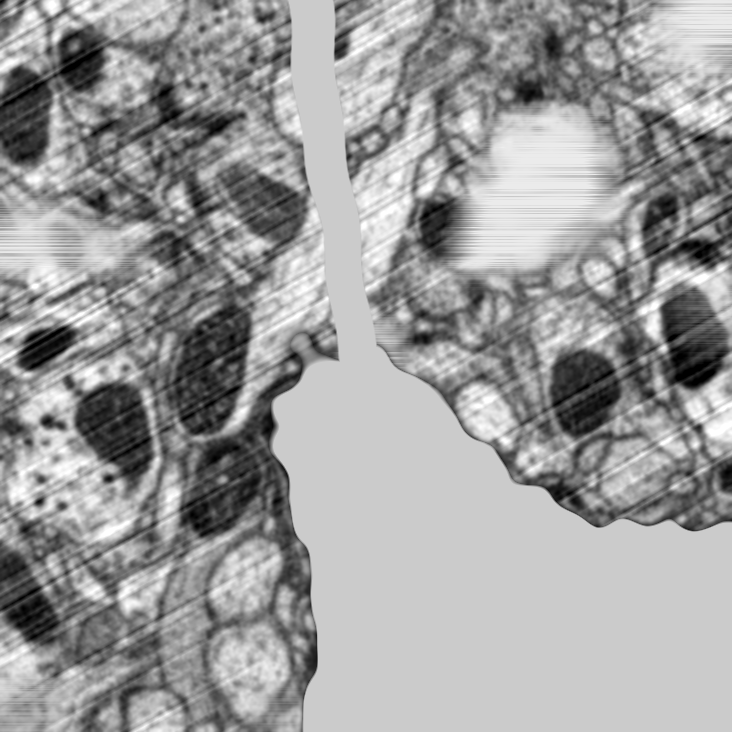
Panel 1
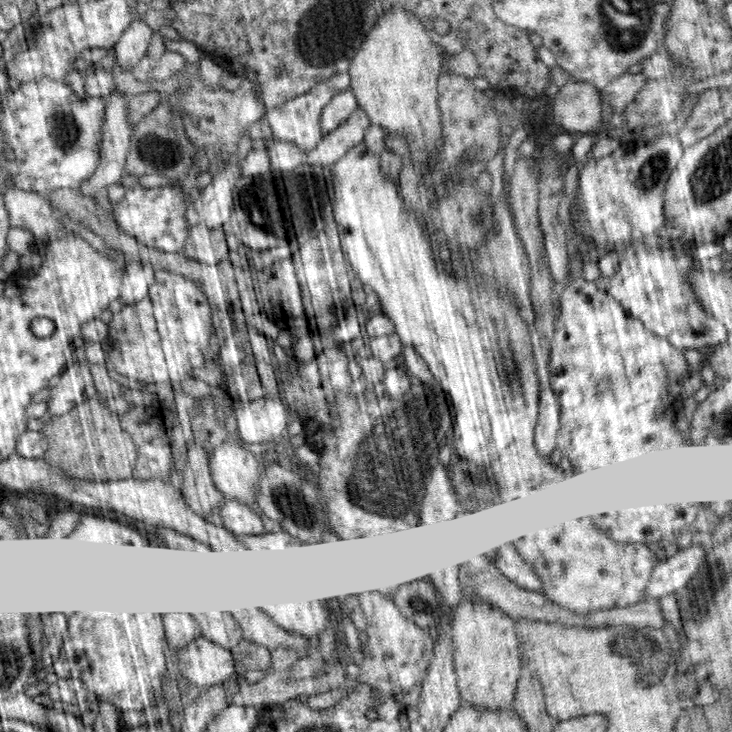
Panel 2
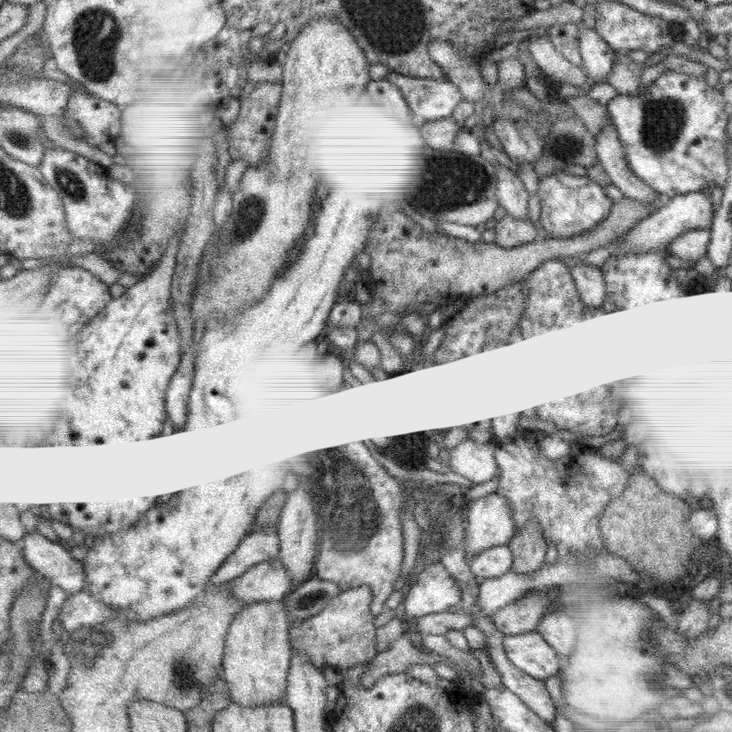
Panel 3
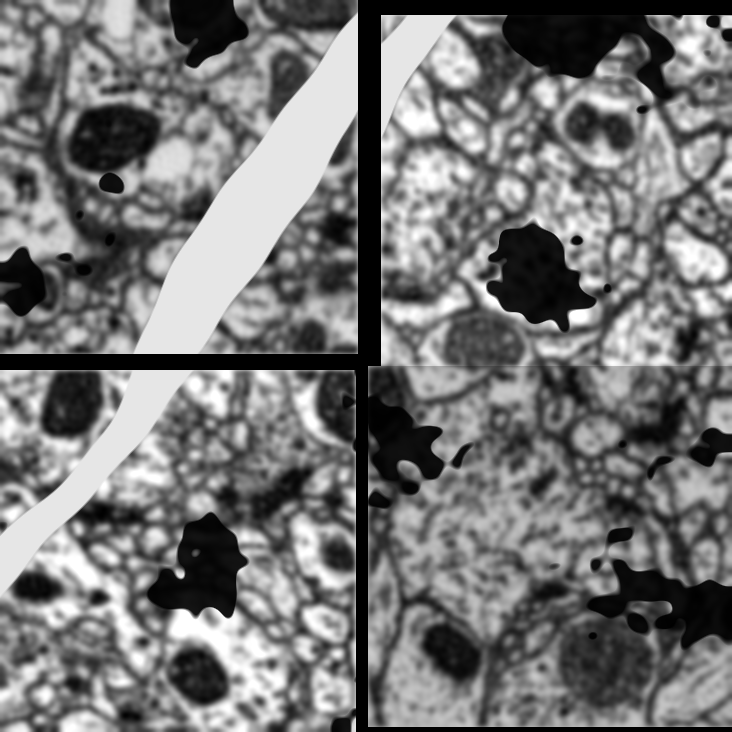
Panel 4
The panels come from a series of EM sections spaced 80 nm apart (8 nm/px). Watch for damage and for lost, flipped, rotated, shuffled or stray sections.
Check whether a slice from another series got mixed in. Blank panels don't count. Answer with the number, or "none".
4

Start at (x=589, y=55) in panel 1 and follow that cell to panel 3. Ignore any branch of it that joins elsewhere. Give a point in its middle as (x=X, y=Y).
(x=596, y=56)

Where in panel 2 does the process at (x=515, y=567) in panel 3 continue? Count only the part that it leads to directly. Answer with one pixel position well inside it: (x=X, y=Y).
(x=201, y=494)

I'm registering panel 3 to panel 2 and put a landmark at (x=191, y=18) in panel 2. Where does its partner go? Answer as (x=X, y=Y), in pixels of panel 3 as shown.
(x=529, y=9)

